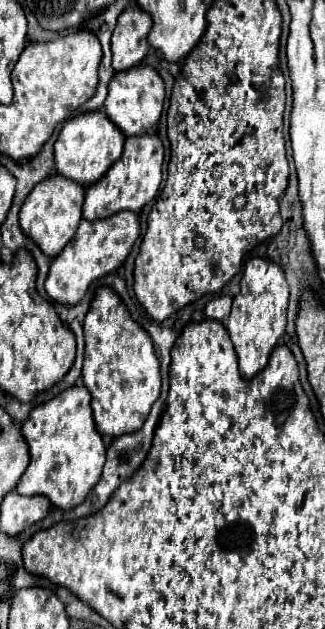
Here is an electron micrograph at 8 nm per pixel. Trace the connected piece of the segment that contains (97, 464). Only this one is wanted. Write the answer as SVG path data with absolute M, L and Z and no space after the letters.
M73 385L35 407L23 423L31 463L17 483L19 495L45 495L59 509L81 505L91 487L99 481L105 465L105 445L95 429L91 413L91 395L85 385Z

